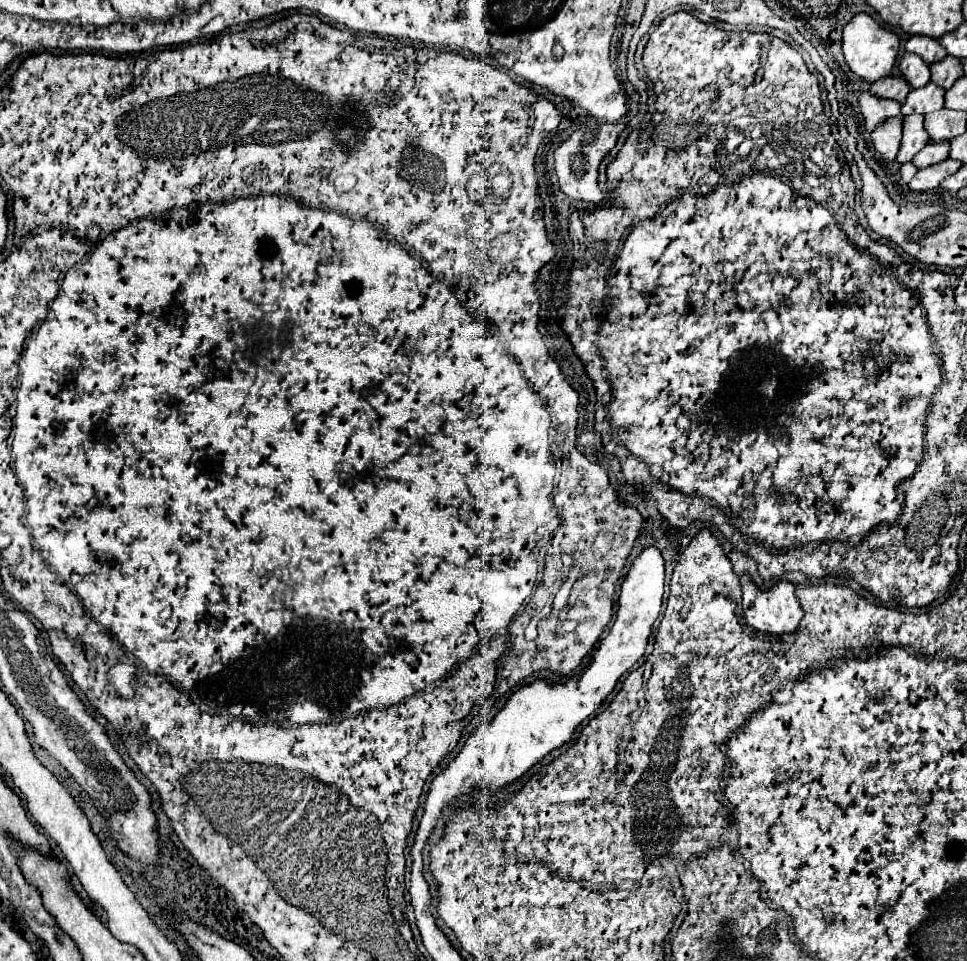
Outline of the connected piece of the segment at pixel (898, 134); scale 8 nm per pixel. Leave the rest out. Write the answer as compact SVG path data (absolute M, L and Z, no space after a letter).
M902 116L888 118L872 132L872 142L874 142L876 152L880 152L882 158L888 162L896 160L900 138L902 138Z

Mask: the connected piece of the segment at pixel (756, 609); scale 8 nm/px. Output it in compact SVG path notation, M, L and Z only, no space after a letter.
M742 576L740 584L742 584L742 610L744 610L744 618L746 618L748 626L752 626L760 632L770 632L770 634L790 634L790 632L798 630L804 610L794 594L794 590L796 590L794 584L782 580L768 592L758 590L754 586L754 582L750 580L750 576Z

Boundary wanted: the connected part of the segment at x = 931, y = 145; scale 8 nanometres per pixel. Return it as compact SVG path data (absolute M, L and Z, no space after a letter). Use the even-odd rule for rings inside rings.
M928 142L924 146L924 150L912 158L912 162L918 168L926 168L926 166L932 166L932 164L946 160L948 154L950 154L950 142Z

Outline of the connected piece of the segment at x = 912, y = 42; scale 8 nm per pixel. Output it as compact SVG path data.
M910 36L910 40L906 42L906 50L918 54L928 64L934 64L946 58L946 50L938 44L938 40L928 38L928 36Z

